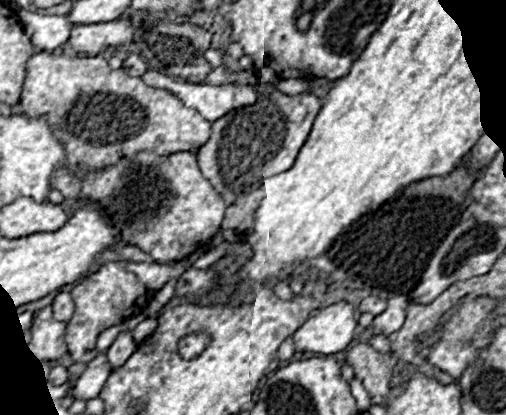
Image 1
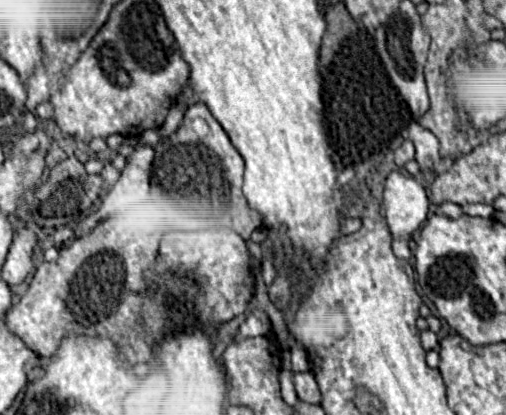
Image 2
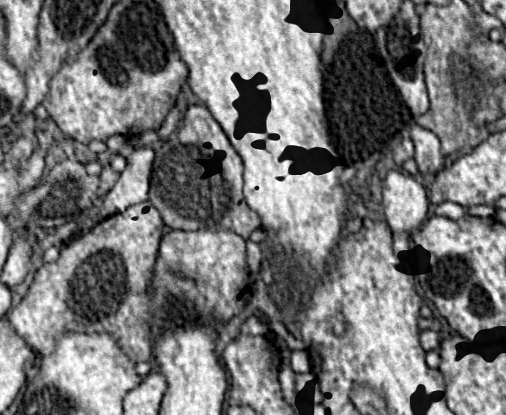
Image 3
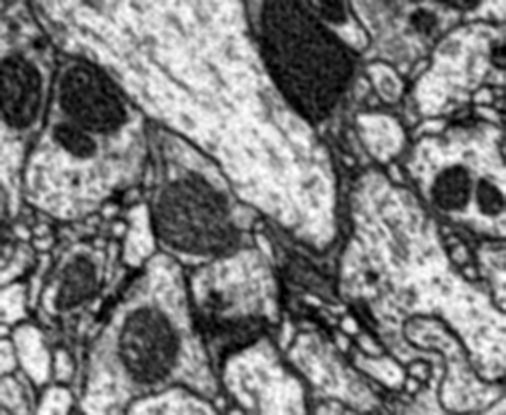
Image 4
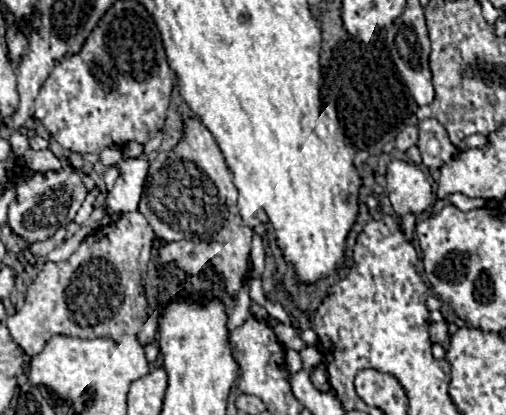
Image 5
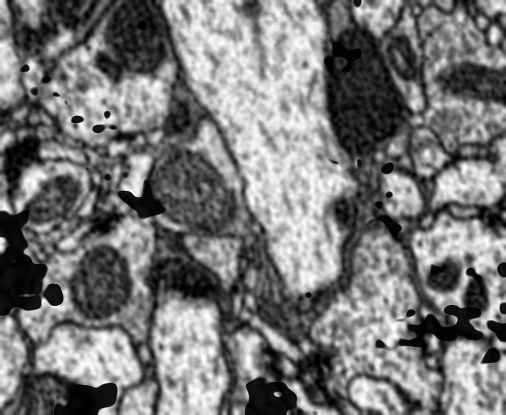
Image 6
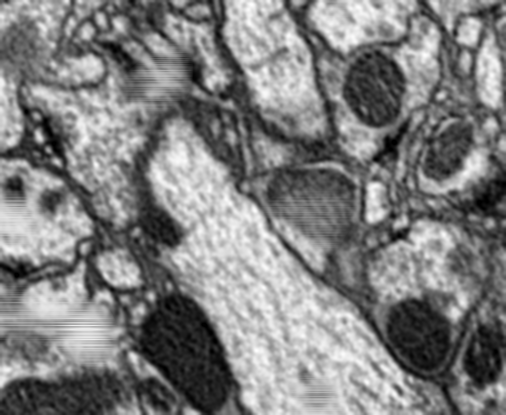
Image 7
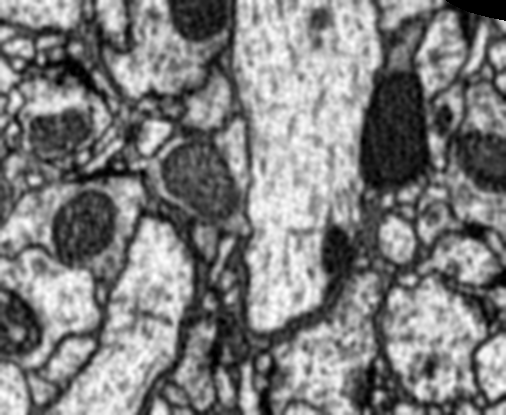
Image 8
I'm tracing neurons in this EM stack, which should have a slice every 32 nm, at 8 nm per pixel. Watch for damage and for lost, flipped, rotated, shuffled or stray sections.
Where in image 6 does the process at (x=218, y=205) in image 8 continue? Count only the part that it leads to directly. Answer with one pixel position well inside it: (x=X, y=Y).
(x=196, y=188)

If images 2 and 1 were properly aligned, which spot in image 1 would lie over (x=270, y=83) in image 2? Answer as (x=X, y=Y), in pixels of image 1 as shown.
(x=370, y=153)

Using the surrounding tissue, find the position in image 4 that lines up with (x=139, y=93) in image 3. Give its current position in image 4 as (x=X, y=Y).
(x=111, y=153)

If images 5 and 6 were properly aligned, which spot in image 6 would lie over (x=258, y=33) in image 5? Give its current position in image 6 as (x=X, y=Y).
(x=265, y=24)

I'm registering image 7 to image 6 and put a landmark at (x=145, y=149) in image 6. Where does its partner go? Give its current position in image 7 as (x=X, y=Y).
(x=374, y=229)

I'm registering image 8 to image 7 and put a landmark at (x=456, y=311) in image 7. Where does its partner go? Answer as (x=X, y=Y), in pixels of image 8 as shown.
(x=157, y=1)

